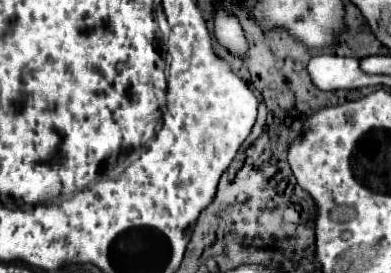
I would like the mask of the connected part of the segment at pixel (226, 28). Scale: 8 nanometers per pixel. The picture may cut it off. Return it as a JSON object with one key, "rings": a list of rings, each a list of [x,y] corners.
{"rings":[[[215,16],[215,36],[231,54],[245,58],[247,42],[243,36],[243,28],[239,20],[235,20],[235,16]]]}

